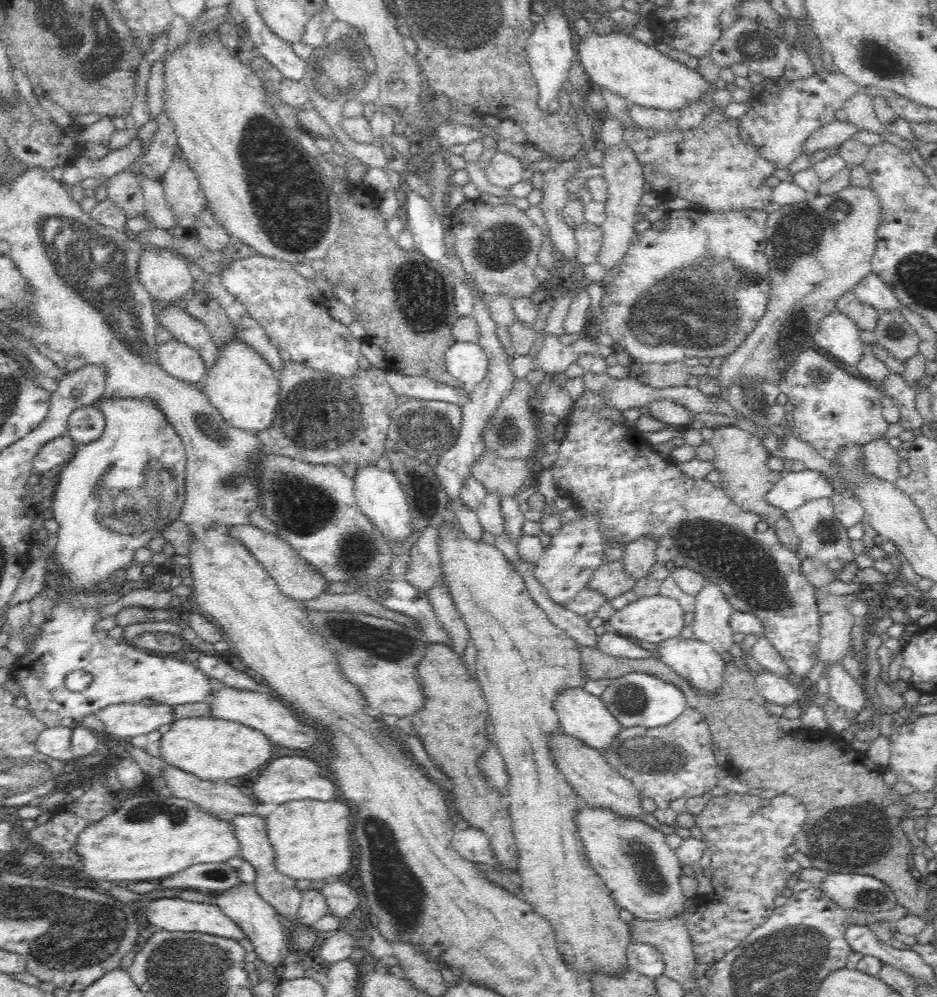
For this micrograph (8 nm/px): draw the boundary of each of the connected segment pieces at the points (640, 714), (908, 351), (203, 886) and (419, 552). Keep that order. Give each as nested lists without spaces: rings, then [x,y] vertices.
[[[640,672],[627,673],[613,679],[600,698],[622,729],[634,727],[654,729],[666,726],[677,720],[688,706],[684,693],[676,685]]]
[[[900,311],[879,313],[875,328],[876,343],[886,349],[894,360],[906,362],[919,353],[919,337]]]
[[[226,863],[192,865],[168,878],[157,881],[159,888],[190,889],[202,894],[226,890],[239,885],[237,872]]]
[[[427,526],[409,550],[410,564],[403,576],[416,589],[427,592],[442,578],[438,527]]]

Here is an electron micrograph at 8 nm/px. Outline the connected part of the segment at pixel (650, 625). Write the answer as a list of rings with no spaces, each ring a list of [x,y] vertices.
[[[658,594],[656,596],[645,596],[632,604],[627,604],[624,608],[617,610],[606,621],[606,624],[612,629],[612,632],[627,639],[636,642],[644,640],[644,642],[650,642],[650,644],[658,644],[663,640],[680,635],[684,625],[684,613],[676,599]]]

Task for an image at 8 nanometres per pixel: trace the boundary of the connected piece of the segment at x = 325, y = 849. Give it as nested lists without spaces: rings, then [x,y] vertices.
[[[295,800],[272,811],[265,820],[268,841],[273,846],[276,870],[294,880],[329,880],[348,872],[352,864],[350,848],[350,808],[342,802]]]

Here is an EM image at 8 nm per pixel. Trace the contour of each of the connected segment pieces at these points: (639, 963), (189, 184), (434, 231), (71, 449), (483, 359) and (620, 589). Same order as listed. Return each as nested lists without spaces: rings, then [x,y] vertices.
[[[632,939],[628,943],[627,957],[628,968],[652,981],[665,974],[665,964],[660,953],[648,944],[636,943]]]
[[[173,154],[162,183],[176,226],[184,230],[194,228],[199,220],[199,213],[205,208],[206,198],[202,195],[202,189],[193,170],[184,163],[184,159]]]
[[[407,185],[402,188],[406,196],[405,228],[412,233],[414,247],[422,256],[430,261],[444,261],[446,248],[444,234],[447,227],[446,220],[434,214],[429,200],[423,198]]]
[[[63,433],[54,440],[50,440],[41,447],[38,454],[34,457],[33,467],[41,476],[42,472],[52,470],[64,462],[72,460],[75,453],[76,443],[67,433]]]
[[[457,342],[450,348],[449,352],[446,352],[446,358],[444,364],[448,369],[448,372],[459,383],[463,384],[463,389],[471,391],[477,384],[480,384],[485,379],[488,372],[488,357],[484,353],[484,350],[476,342]]]
[[[622,560],[604,562],[593,572],[588,582],[588,588],[604,595],[610,602],[617,596],[626,594],[635,586],[634,579],[626,573]]]

